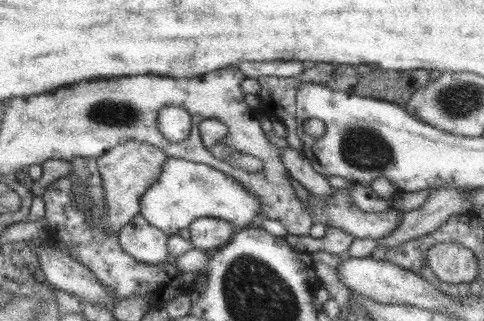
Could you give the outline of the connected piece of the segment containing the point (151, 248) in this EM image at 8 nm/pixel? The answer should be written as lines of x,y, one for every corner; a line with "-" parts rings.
144,214
136,217
130,225
120,233
122,245
128,253
132,253
138,261
146,264
161,265
170,257
171,234
152,225

